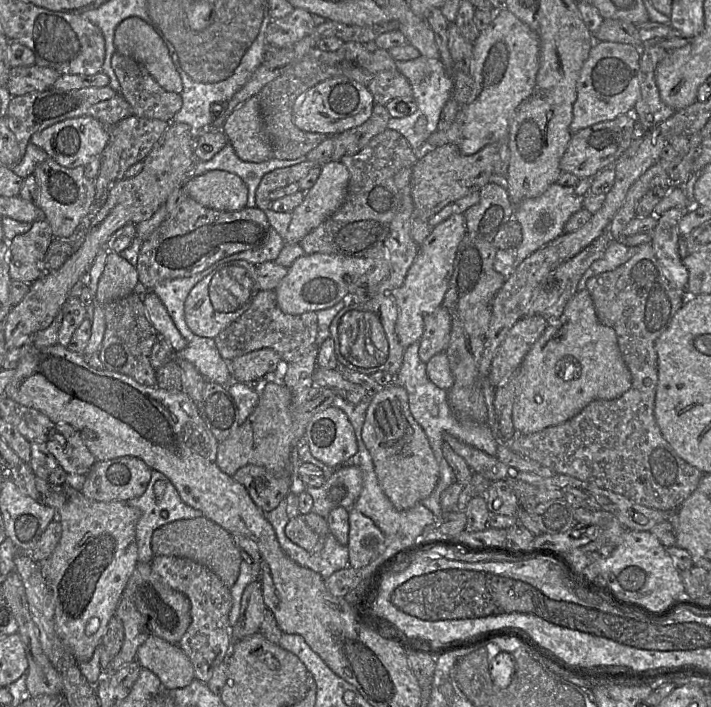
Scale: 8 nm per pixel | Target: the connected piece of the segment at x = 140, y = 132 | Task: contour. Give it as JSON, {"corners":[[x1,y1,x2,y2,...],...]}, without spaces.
{"corners":[[133,115,122,119,111,128,99,174,114,181,124,178,132,165,146,158,169,125,170,121]]}

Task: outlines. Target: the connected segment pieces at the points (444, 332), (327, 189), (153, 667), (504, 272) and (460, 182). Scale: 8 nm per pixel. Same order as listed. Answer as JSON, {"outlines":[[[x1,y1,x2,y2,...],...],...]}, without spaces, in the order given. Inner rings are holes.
{"outlines":[[[442,306,425,318,418,350,419,358,424,364,427,364,436,354,446,350,450,341,451,329,451,316]],[[330,160,321,165,316,183,305,192,303,202,291,212,292,219,284,237,285,244,299,244,310,231,335,213,346,199,348,183,349,172,341,161]],[[154,634,139,647,136,661,156,674,167,691,183,688,195,679,193,665,184,651]],[[555,182,540,196,524,199,514,206,513,218,520,225,522,240,515,253,512,252,514,249,497,251,493,264,495,272,506,279,525,258,564,233,564,227,568,219,583,208,584,197,576,195,574,189,563,187]],[[455,144,429,148,419,153,410,178,413,217,428,221,446,205,479,191,493,174,497,145,487,145,473,155,463,155]]]}

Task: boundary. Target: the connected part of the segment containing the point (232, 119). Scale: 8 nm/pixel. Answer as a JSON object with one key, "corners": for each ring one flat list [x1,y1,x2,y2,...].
{"corners":[[257,95,239,105,228,116,222,130,241,160,260,163,272,158]]}

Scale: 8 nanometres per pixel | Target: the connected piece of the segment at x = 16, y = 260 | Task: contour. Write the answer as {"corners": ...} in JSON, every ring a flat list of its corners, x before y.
{"corners":[[41,217,30,230,9,241,9,274,12,280,34,283,43,274,43,260,54,236,48,221]]}

